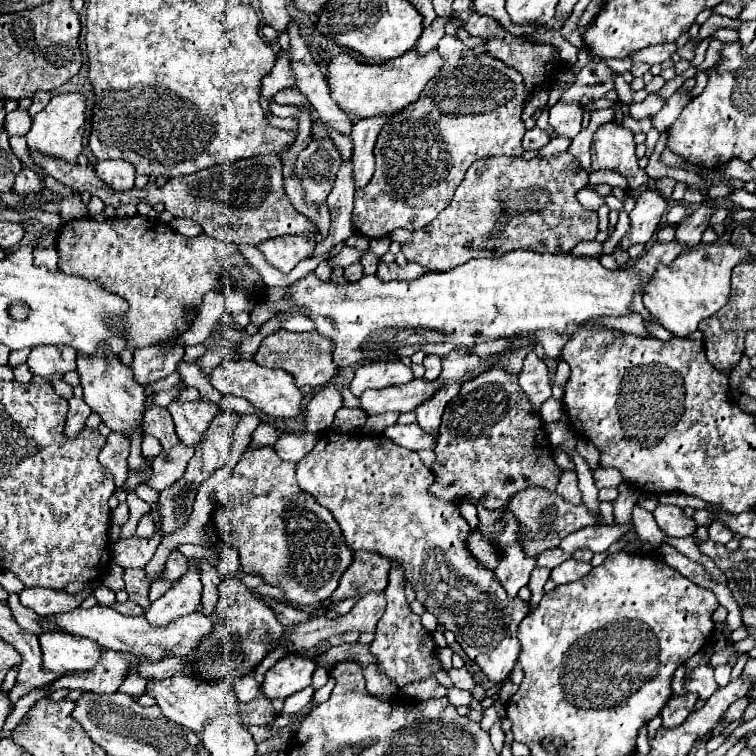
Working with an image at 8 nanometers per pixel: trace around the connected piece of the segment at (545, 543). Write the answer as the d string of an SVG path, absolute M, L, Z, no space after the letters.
M527 486L523 490L519 490L515 496L509 498L507 506L503 508L503 512L511 512L519 526L521 526L521 532L519 532L519 540L521 540L521 546L523 546L523 552L533 558L533 556L539 556L541 552L545 550L553 550L559 546L559 542L575 532L575 530L581 530L585 526L595 526L595 518L591 516L591 512L579 504L571 504L571 502L565 502L559 494L555 492L549 492L547 488L543 486Z

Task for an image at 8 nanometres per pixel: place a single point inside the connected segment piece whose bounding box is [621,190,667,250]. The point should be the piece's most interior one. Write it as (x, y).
(645, 217)

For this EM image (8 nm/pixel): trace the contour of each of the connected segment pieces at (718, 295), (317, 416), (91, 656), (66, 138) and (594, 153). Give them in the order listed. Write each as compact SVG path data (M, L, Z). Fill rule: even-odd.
M699 244L677 256L669 266L659 266L651 284L645 288L643 304L657 316L663 328L685 338L697 330L699 322L719 312L731 298L731 270L749 256L731 244Z
M339 372L335 374L335 378L329 384L315 390L315 394L311 396L311 400L305 404L305 408L301 412L303 420L305 420L305 428L313 434L331 428L335 412L343 406L343 398L335 386L337 378L339 378Z
M43 632L39 636L39 644L43 652L43 664L53 672L91 670L99 664L105 650L89 638L57 632Z
M79 92L53 96L51 102L33 118L31 130L25 134L27 146L43 156L59 158L69 164L77 164L77 156L83 150L83 128L85 128L85 96Z
M605 122L593 134L591 144L591 168L597 170L615 170L627 178L629 188L639 188L647 184L649 176L639 166L639 158L635 156L633 134L627 128L617 126L615 122Z

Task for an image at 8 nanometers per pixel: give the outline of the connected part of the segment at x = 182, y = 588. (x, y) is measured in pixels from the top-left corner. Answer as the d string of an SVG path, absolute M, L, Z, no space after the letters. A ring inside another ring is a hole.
M189 568L179 584L175 584L171 590L167 590L159 600L155 600L149 610L145 612L145 618L151 626L167 626L181 616L197 612L201 600L201 580L197 570Z

